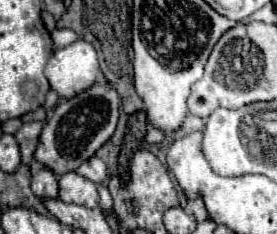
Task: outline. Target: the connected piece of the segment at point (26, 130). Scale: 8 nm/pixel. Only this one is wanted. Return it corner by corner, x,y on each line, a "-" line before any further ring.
32,121
32,123
24,123
18,131
16,131
16,141
20,145
20,153
22,153
22,163
24,165
32,165
34,161
34,147
38,147
38,135
42,133
42,123
40,121

